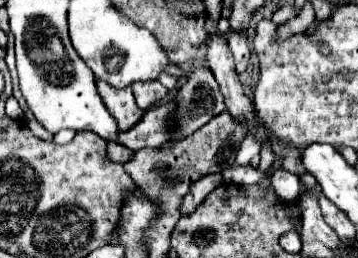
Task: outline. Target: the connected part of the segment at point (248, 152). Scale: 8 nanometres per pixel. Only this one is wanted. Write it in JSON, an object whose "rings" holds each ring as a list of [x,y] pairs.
{"rings":[[[248,137],[248,139],[244,139],[242,143],[240,143],[240,149],[238,149],[238,153],[236,153],[236,165],[250,165],[250,159],[254,157],[254,155],[258,155],[260,153],[260,145],[256,145],[256,141],[252,141],[252,137]]]}

